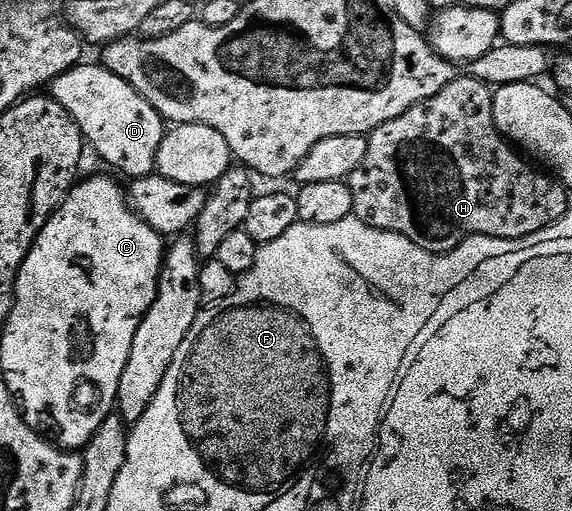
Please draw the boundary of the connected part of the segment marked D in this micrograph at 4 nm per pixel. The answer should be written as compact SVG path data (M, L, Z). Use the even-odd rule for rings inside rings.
M102 65L72 67L50 84L49 95L73 117L83 131L84 140L97 149L108 168L127 175L128 180L156 174L155 162L165 134L165 120L133 85L117 77L117 73Z

